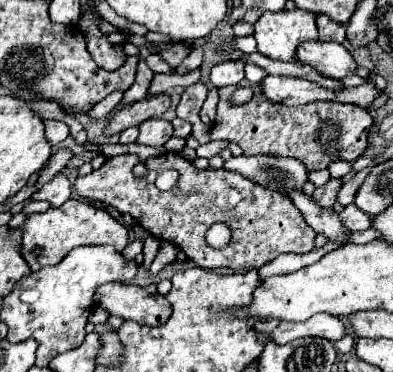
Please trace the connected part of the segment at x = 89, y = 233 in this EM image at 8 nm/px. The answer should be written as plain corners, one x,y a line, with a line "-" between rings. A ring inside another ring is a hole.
77,198
67,200
59,208
49,208
47,212
29,214
21,230
23,230
21,254
27,260
31,270
41,270
45,266
59,264
77,246
109,244
109,246
115,246
117,252
123,252
123,248
129,244
125,226
121,226
115,218
111,218
109,212
101,208
93,208
91,204

